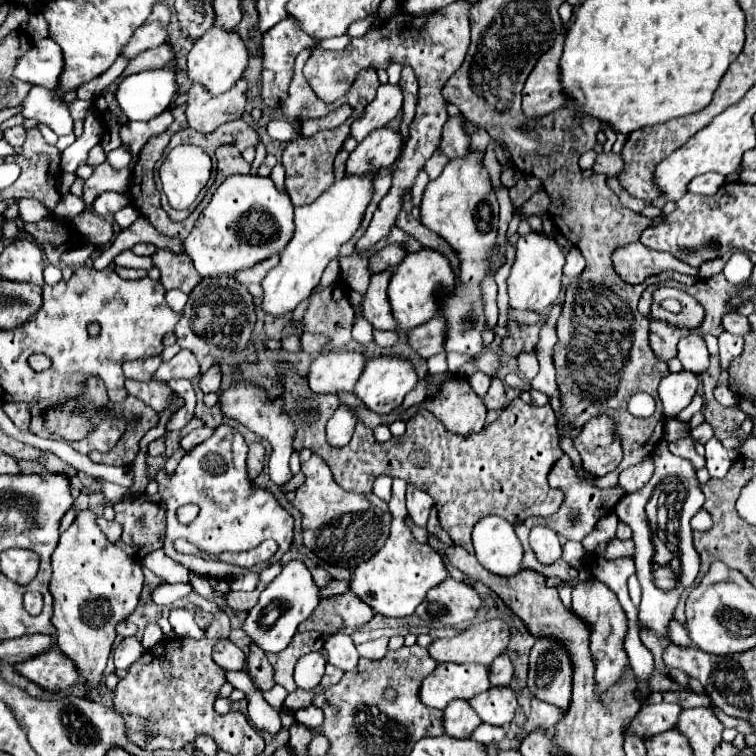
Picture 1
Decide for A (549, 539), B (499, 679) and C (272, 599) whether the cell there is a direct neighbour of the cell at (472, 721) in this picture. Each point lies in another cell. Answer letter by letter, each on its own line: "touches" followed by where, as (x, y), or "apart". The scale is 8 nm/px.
A: apart
B: apart
C: apart

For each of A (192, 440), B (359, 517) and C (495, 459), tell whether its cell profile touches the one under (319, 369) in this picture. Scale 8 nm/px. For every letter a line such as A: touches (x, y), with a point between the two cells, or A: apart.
A: apart
B: apart
C: touches (314, 391)

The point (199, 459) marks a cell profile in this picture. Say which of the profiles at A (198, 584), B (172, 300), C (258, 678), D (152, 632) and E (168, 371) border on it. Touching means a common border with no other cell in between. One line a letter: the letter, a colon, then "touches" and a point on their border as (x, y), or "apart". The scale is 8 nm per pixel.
A: touches (199, 573)
B: apart
C: apart
D: apart
E: apart

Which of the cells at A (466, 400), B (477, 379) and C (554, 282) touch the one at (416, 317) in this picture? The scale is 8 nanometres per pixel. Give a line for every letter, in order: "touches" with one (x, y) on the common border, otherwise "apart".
A: apart
B: apart
C: apart

